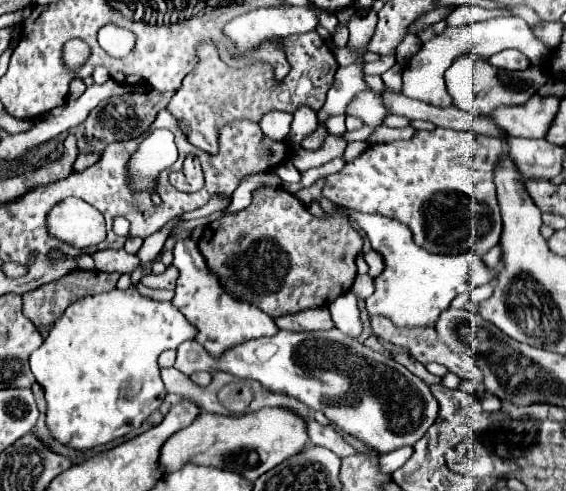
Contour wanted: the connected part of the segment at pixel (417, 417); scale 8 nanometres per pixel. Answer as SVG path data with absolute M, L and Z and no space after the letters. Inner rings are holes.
M337 327L309 333L279 331L273 337L241 343L227 351L223 359L211 359L197 341L183 341L177 347L175 367L185 375L221 369L243 379L255 379L269 391L301 399L311 411L323 411L331 423L379 453L415 445L439 413L433 393L419 377L393 357L371 351Z

